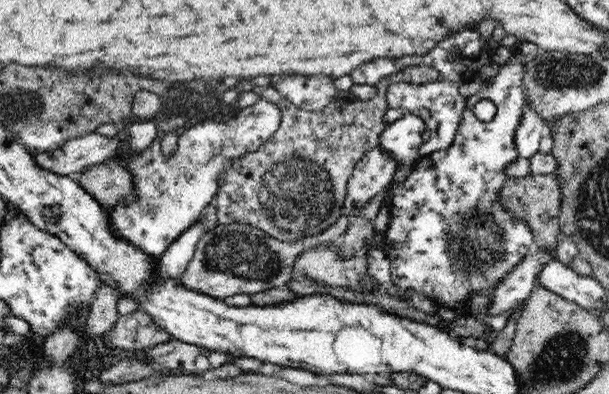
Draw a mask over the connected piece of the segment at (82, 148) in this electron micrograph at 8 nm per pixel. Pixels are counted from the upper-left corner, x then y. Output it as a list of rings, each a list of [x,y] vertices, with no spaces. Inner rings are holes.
[[[97,132],[67,140],[60,148],[33,154],[42,168],[59,175],[74,176],[93,164],[104,163],[120,148],[118,135],[104,137]]]

